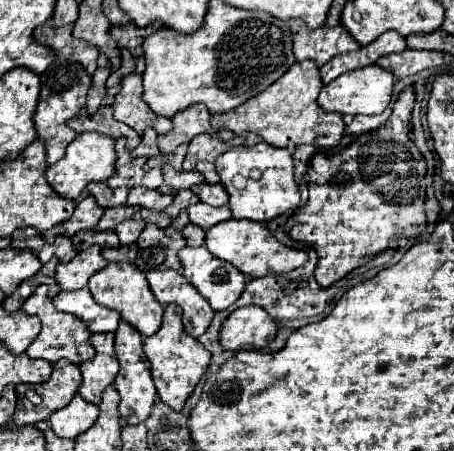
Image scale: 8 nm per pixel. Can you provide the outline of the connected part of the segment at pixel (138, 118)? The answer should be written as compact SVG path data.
M130 73L122 79L122 89L116 95L114 103L114 117L134 131L144 133L148 127L154 127L158 133L166 133L172 129L172 121L166 117L154 115L154 111L142 99L142 75Z

